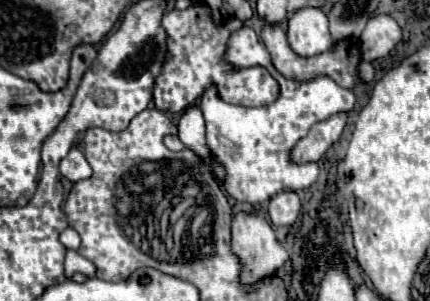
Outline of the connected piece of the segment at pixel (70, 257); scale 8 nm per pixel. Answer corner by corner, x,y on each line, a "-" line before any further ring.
67,250
67,256
65,256
65,274
71,276
75,272
81,272
81,274
91,278
91,276
95,276
95,266
87,258
83,258
79,252

